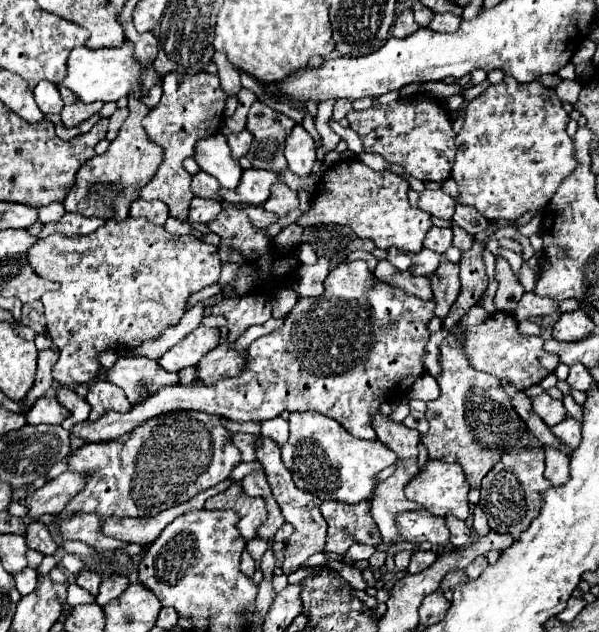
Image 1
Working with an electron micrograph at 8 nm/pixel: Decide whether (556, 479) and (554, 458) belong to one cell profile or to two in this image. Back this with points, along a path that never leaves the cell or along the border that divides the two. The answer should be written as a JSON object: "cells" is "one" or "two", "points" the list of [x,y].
{"cells":"one","points":[[561,474]]}

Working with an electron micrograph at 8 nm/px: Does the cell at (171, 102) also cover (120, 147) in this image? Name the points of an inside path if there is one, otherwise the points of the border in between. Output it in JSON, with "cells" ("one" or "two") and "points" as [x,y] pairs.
{"cells":"two","points":[[160,165],[163,159],[162,148],[149,140],[149,135],[144,131],[144,127],[142,127],[142,119],[146,118],[151,108]]}

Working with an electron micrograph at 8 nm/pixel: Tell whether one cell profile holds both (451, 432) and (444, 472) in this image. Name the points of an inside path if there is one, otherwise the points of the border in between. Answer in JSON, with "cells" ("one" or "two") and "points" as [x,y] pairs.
{"cells":"two","points":[[429,458],[446,463],[457,463],[459,466],[462,466],[466,481],[470,484],[471,488]]}

